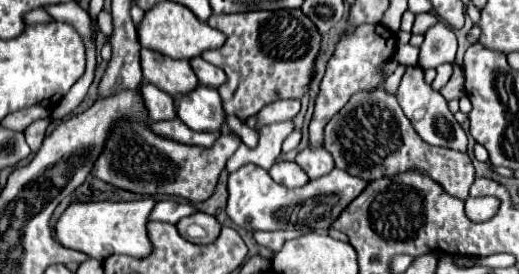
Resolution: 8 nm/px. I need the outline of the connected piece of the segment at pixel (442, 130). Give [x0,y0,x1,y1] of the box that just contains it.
[397,66,467,152]

